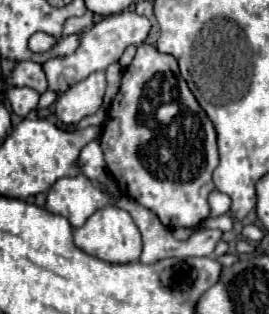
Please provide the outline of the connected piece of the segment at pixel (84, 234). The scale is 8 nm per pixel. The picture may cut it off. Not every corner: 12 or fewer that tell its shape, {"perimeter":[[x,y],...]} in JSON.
{"perimeter":[[108,204],[84,226],[74,244],[106,262],[136,262],[138,226],[126,210]]}

